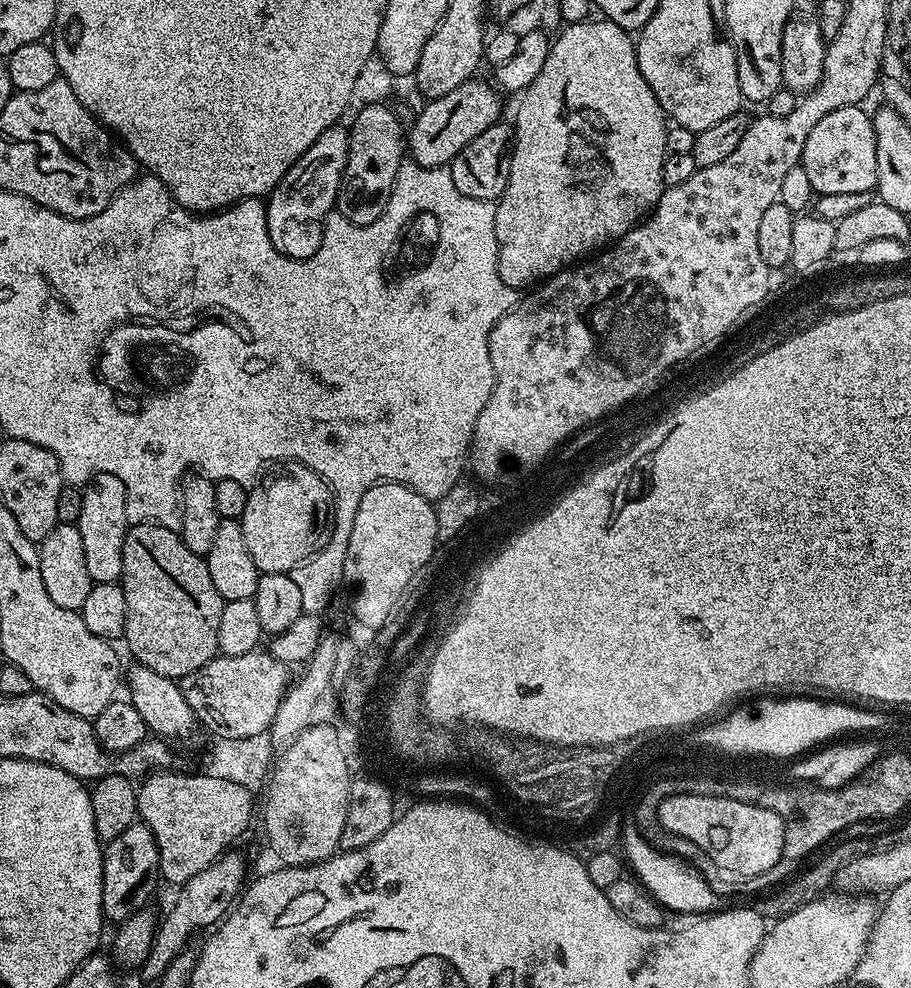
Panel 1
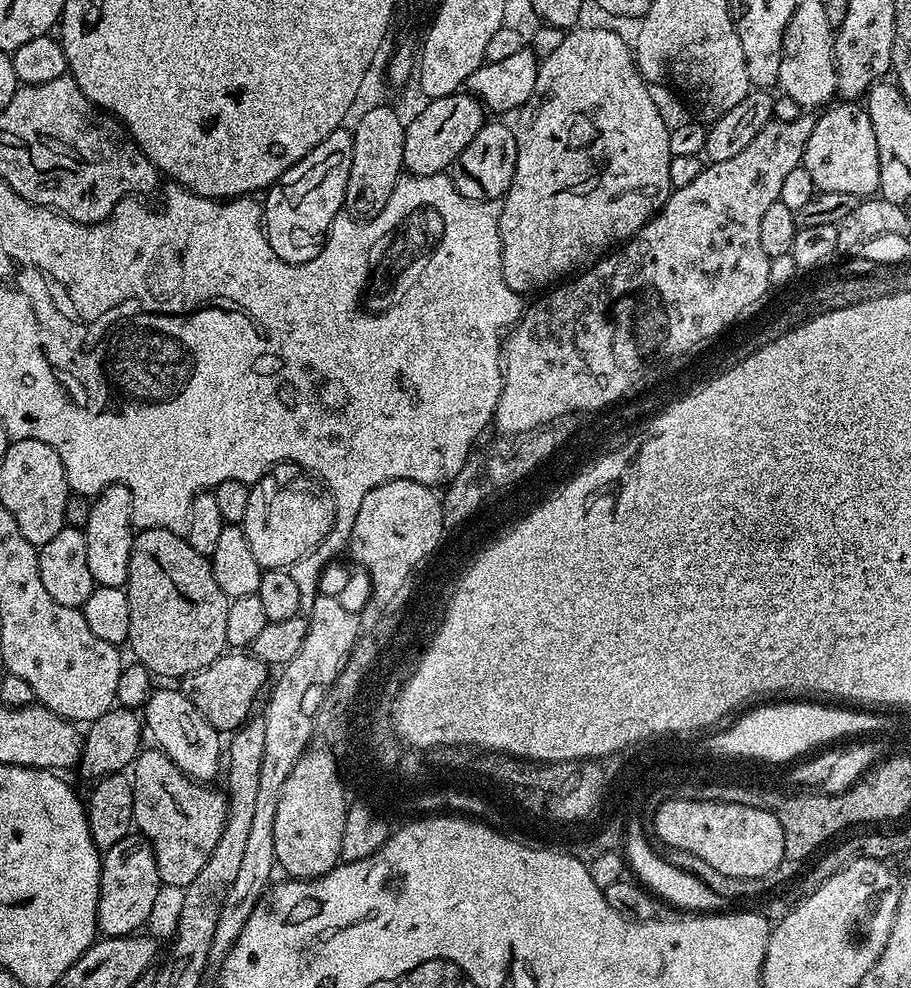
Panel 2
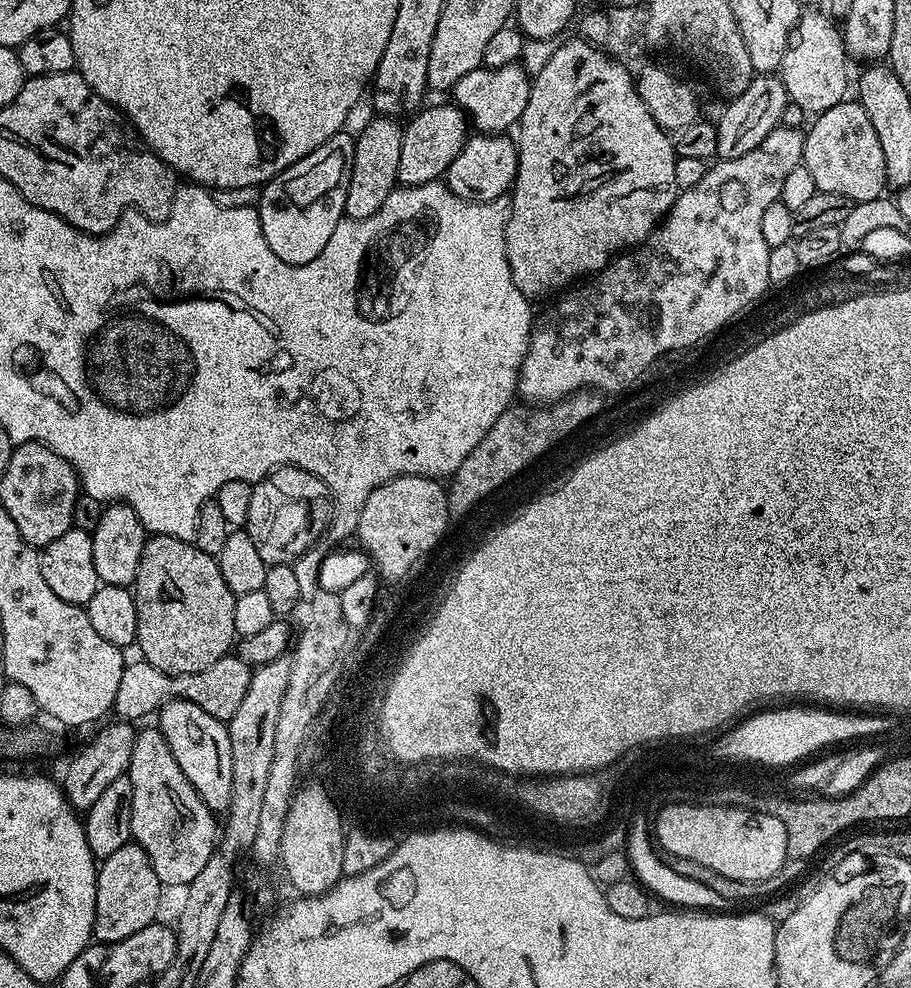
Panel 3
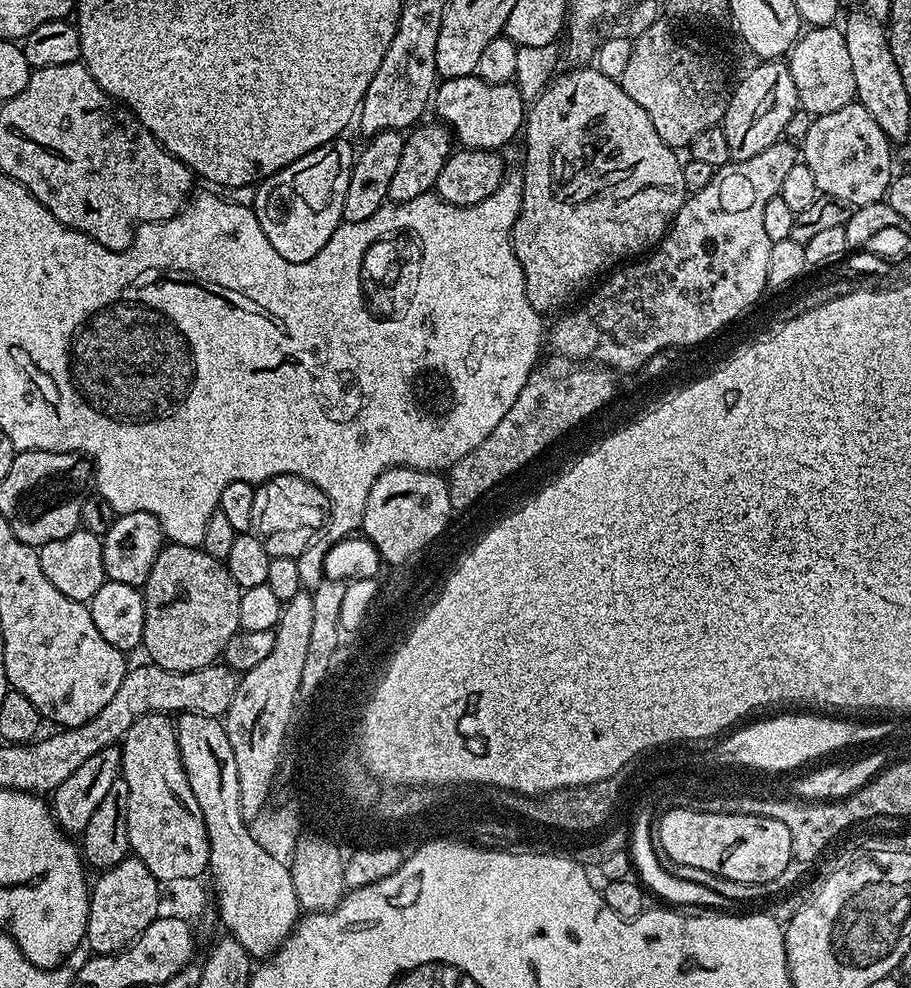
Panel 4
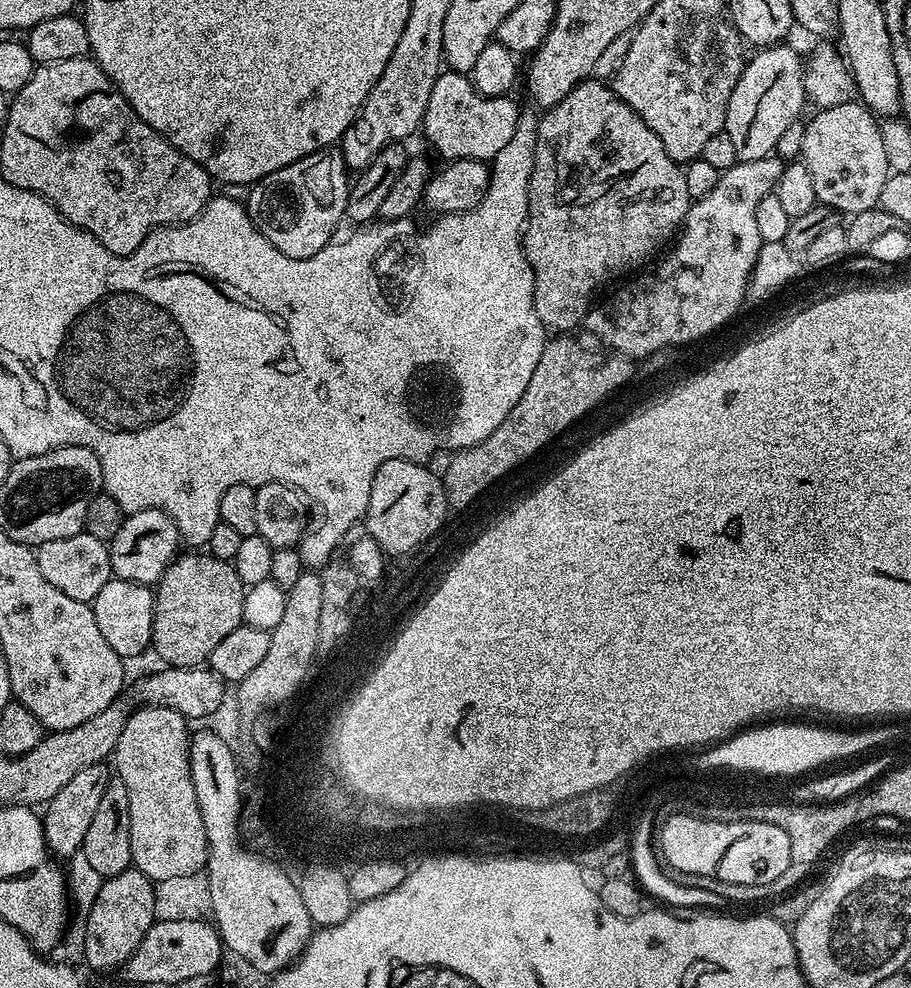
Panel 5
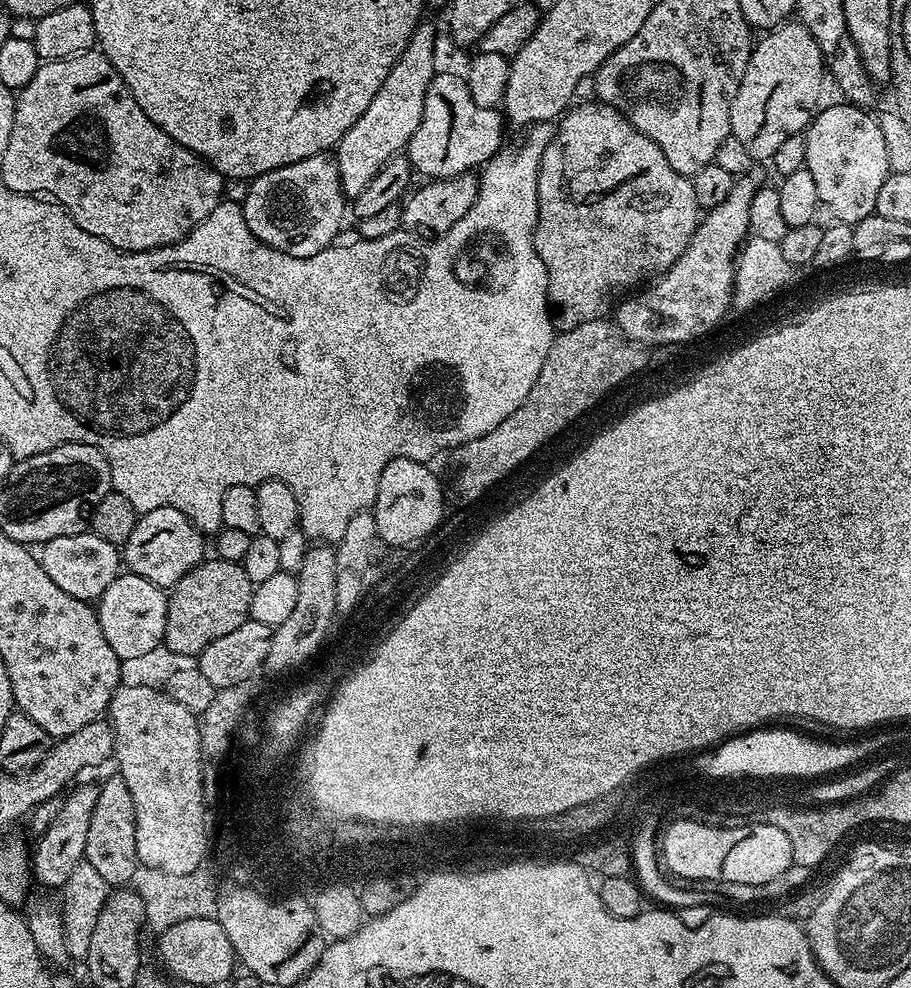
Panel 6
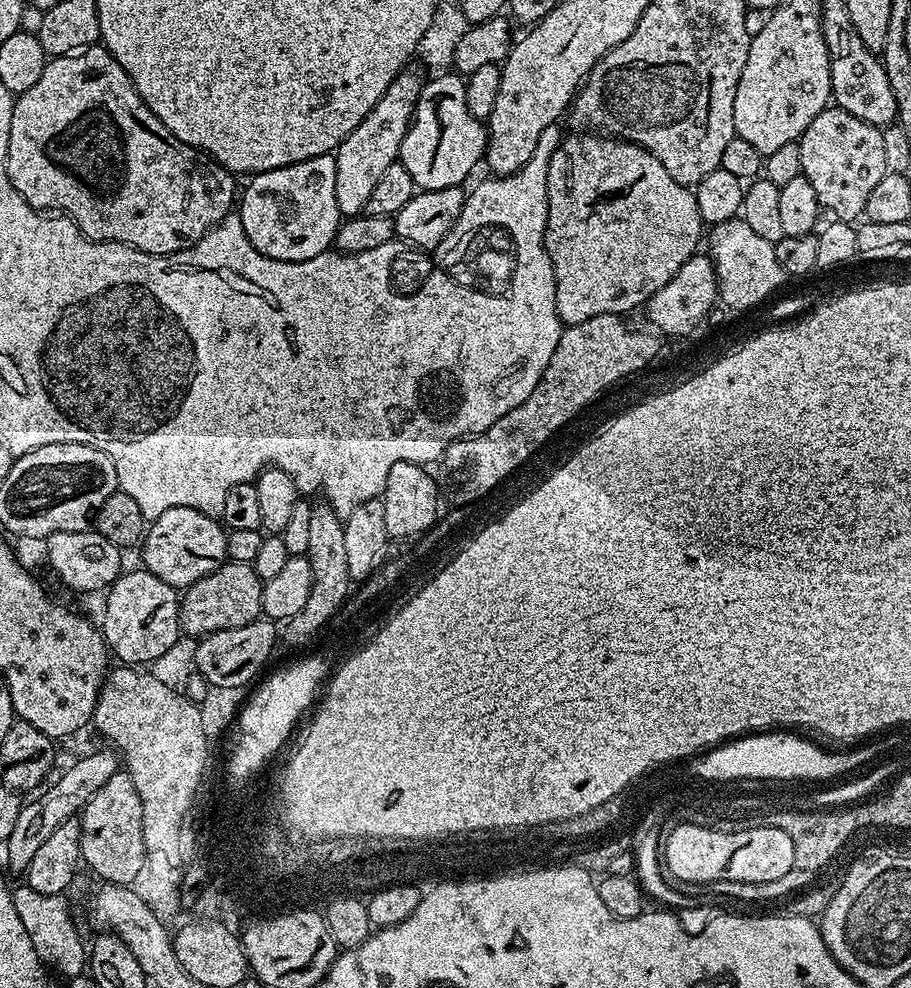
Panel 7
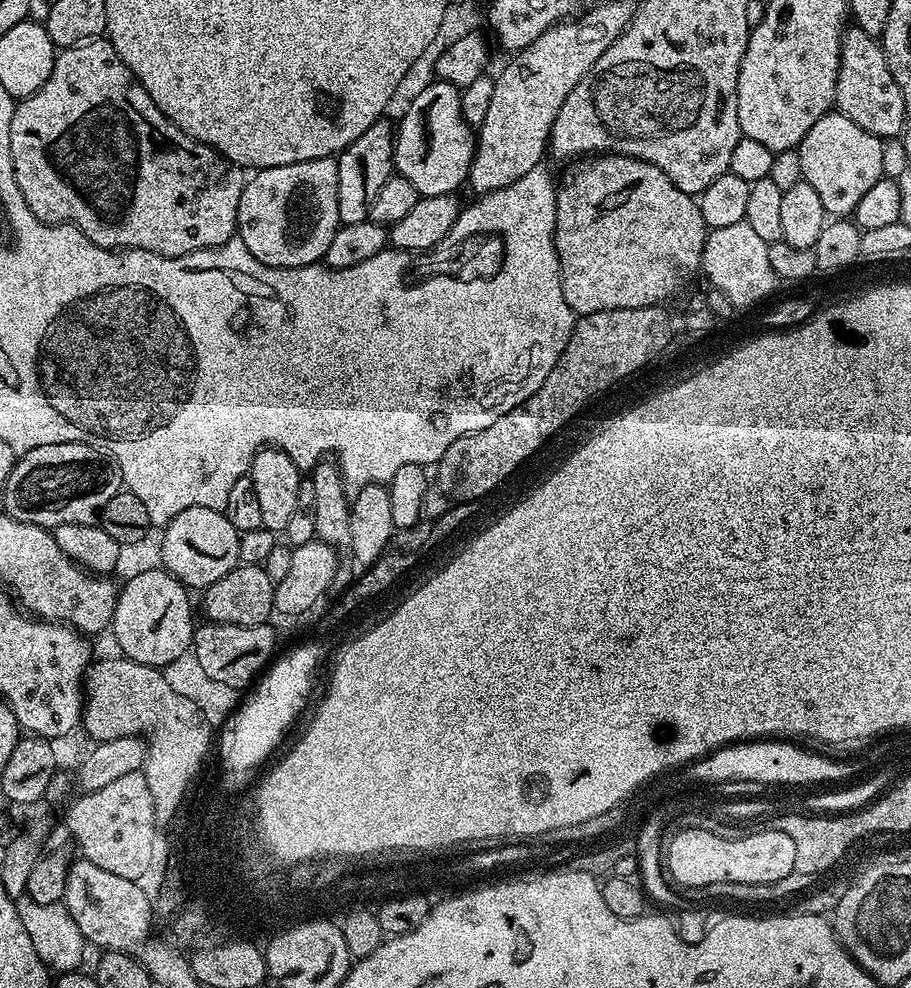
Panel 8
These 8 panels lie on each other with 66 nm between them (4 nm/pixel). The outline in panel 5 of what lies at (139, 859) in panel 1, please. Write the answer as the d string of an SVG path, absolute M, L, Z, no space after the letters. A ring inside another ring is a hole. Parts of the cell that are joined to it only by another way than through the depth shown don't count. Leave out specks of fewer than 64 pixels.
M135 866L122 874L107 877L98 891L93 906L84 921L86 950L84 964L96 972L112 972L123 969L124 963L138 950L138 942L146 938L146 930L157 921L155 914L156 884Z

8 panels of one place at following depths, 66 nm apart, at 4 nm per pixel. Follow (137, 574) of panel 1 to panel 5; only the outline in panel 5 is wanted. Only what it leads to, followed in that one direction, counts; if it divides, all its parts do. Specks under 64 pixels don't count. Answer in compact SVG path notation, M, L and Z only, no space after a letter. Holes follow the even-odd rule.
M209 554L184 555L177 555L154 588L156 605L150 648L161 655L165 665L173 668L194 668L203 665L214 646L218 646L218 642L222 642L222 638L226 638L230 630L239 628L244 623L242 602L246 585L238 578L231 562L219 560Z

